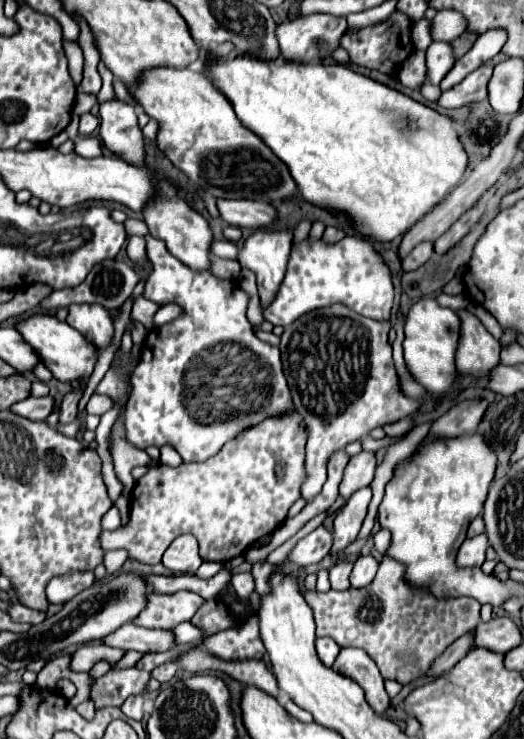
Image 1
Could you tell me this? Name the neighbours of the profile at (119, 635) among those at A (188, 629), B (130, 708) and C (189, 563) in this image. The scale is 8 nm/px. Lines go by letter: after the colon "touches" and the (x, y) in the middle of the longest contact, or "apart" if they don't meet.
A: touches (174, 637)
B: apart
C: apart

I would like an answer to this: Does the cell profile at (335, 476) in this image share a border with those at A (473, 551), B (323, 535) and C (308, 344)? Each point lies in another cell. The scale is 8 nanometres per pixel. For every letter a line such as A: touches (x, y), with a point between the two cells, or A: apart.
A: apart
B: apart
C: touches (328, 462)

